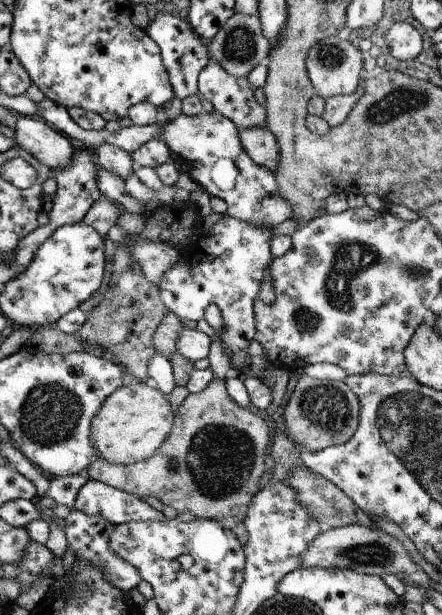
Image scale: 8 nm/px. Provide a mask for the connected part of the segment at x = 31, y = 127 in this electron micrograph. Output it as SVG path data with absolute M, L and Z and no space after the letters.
M16 116L16 143L36 156L40 163L52 167L52 171L60 171L76 163L77 144L70 138L37 116Z

